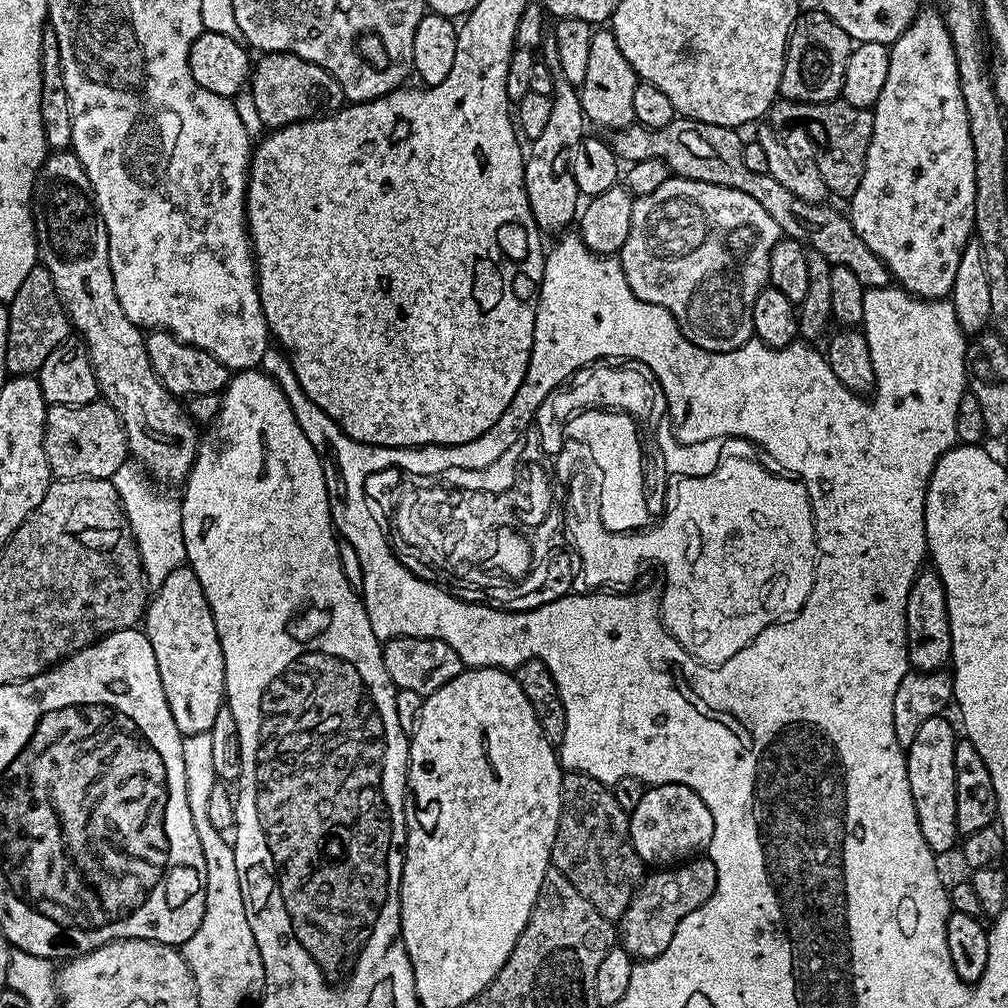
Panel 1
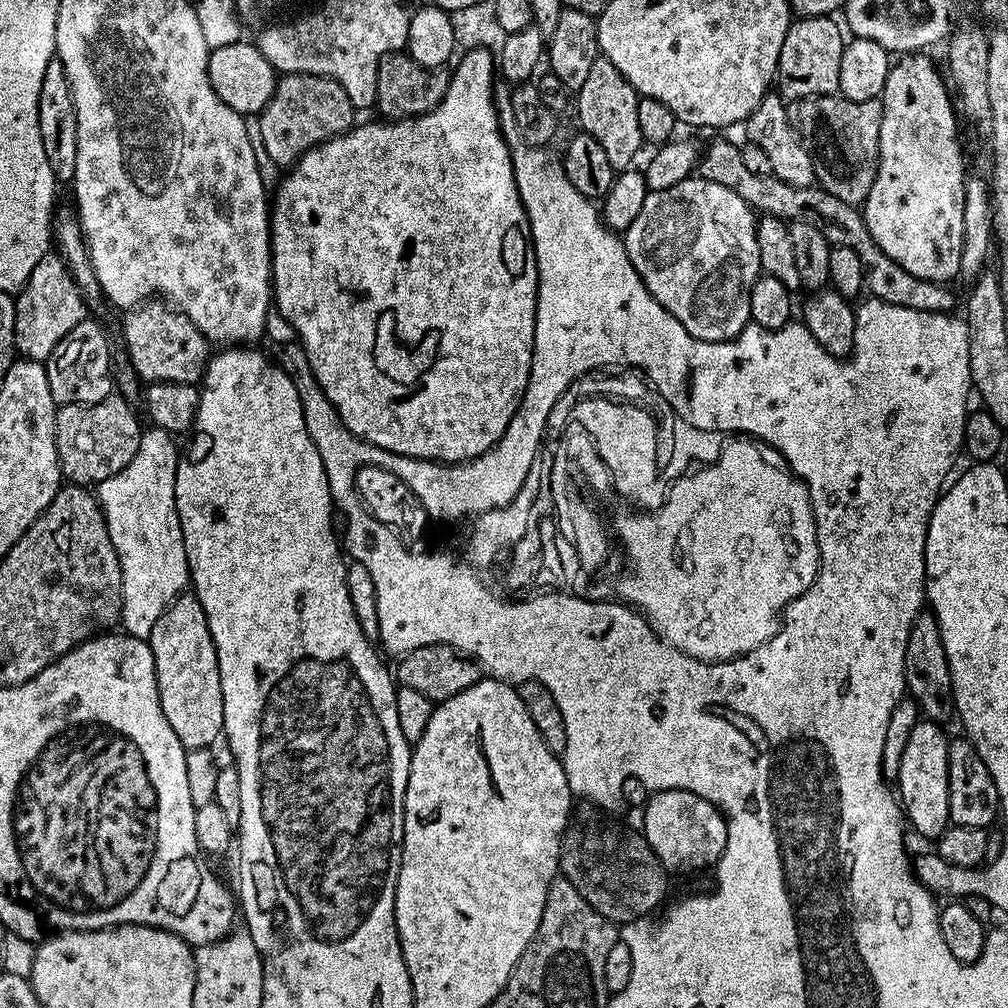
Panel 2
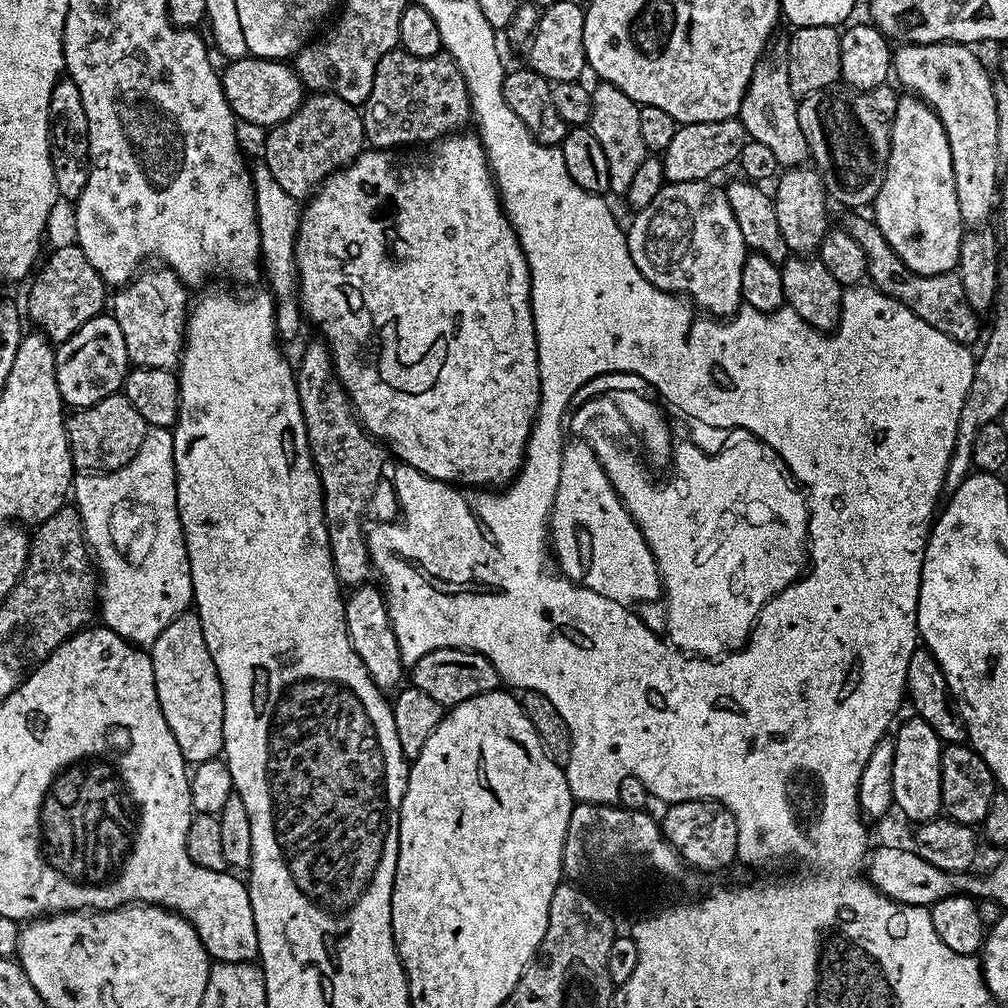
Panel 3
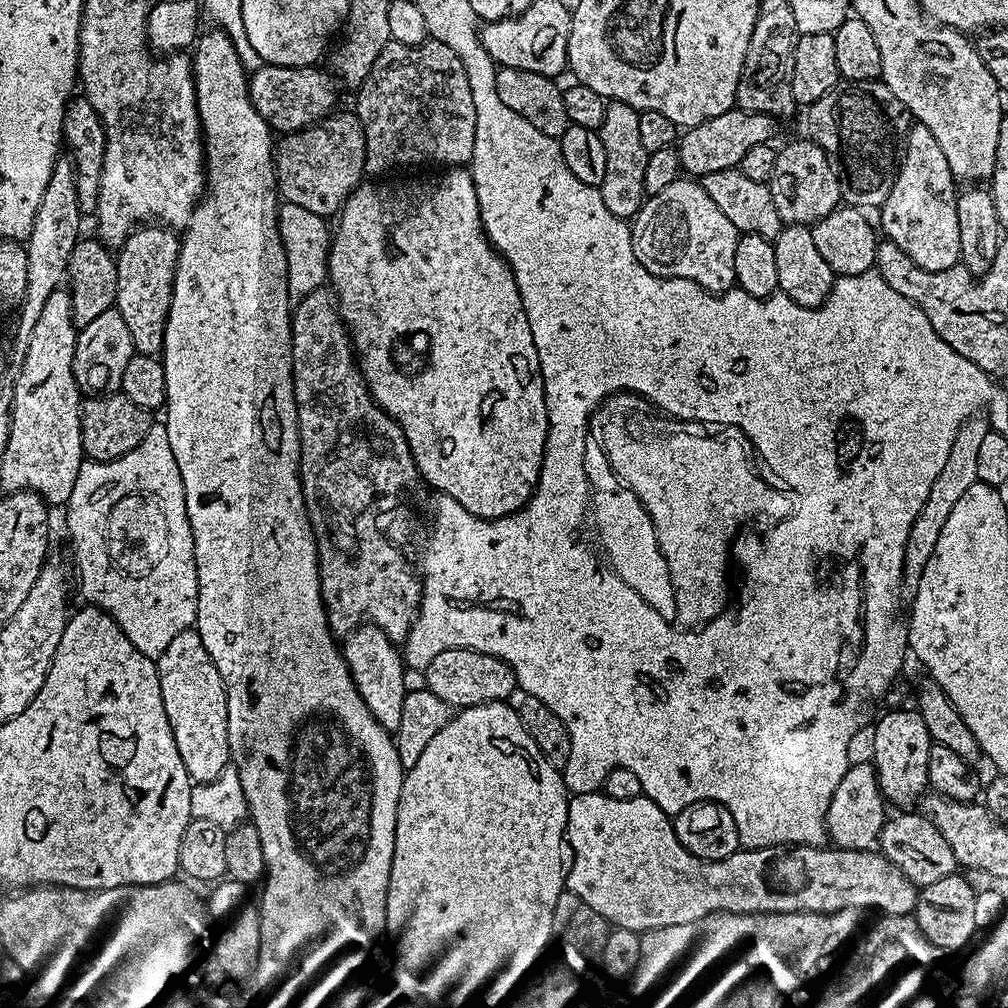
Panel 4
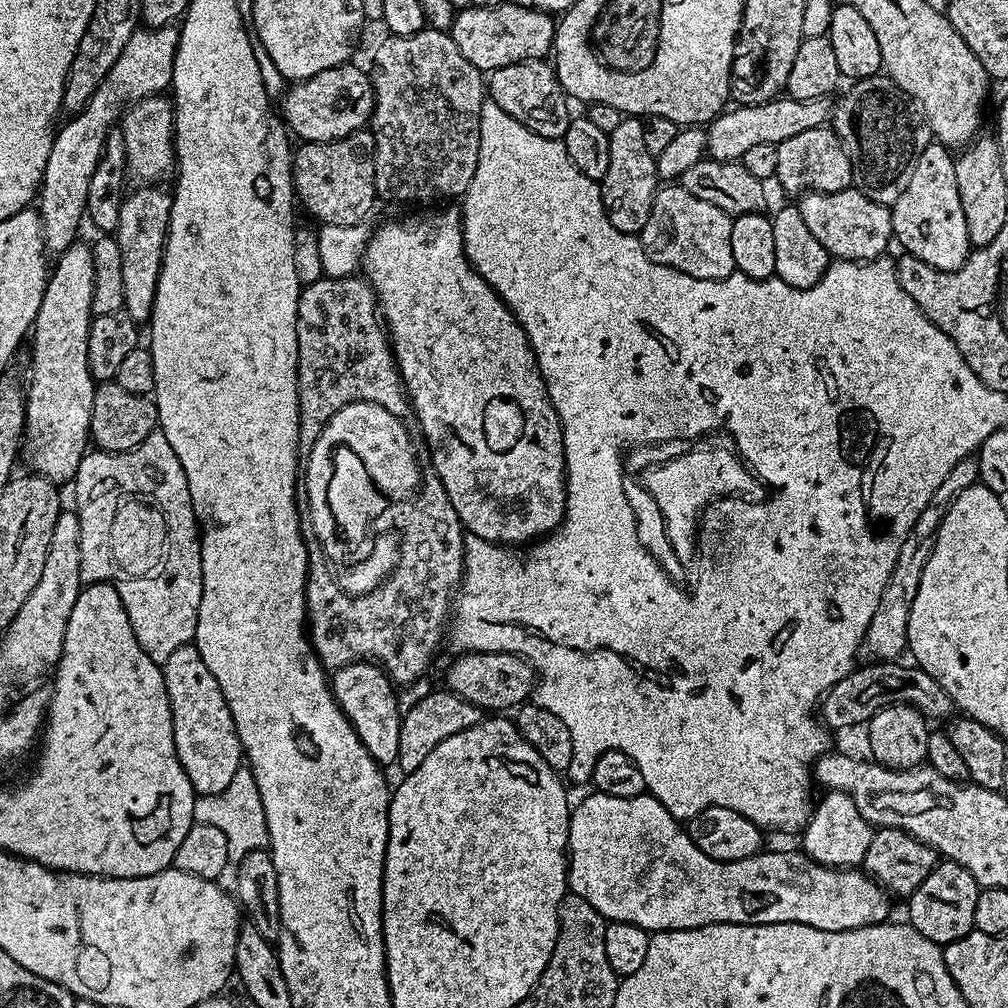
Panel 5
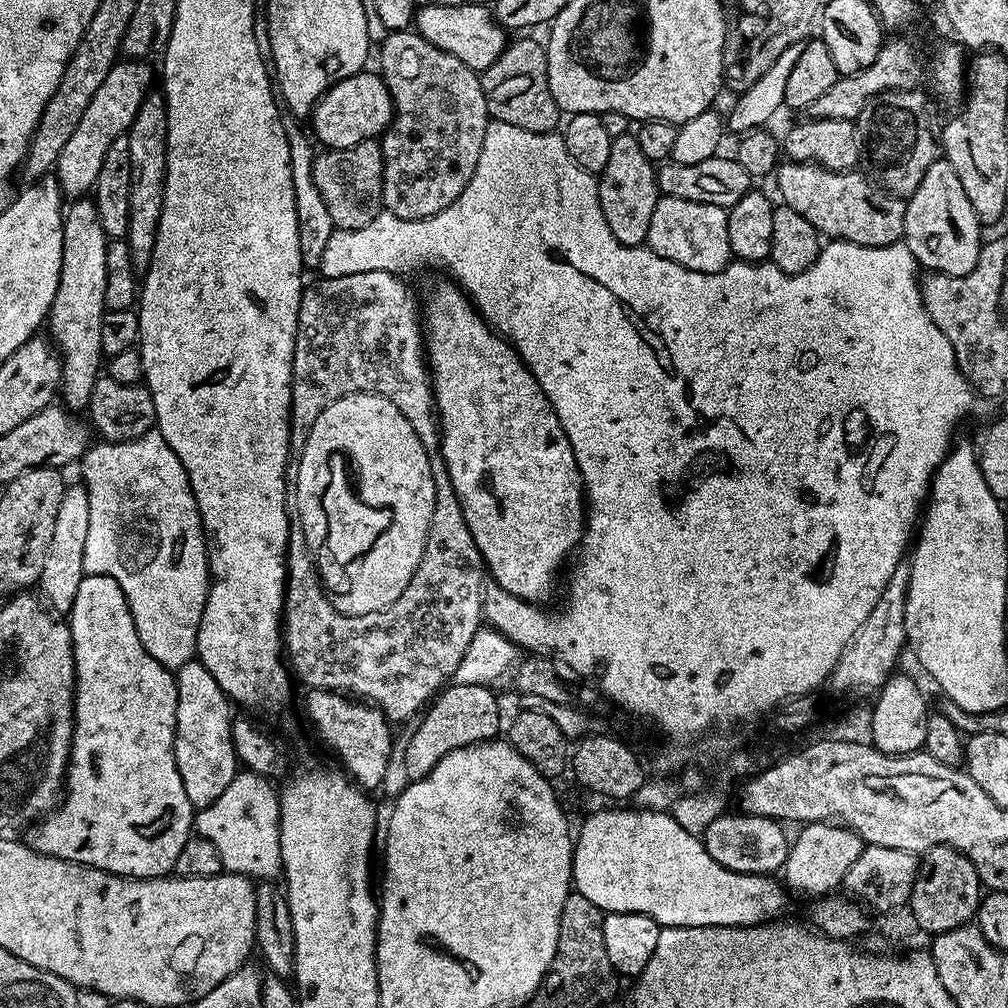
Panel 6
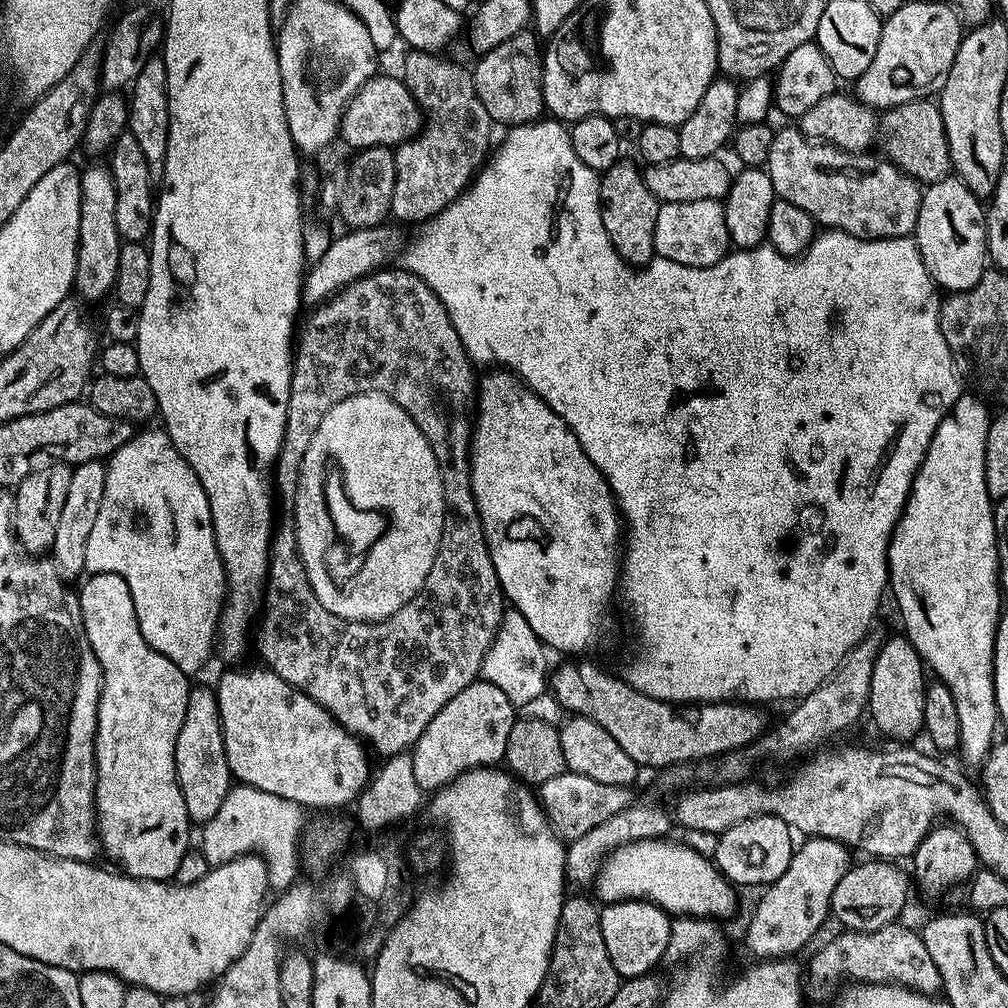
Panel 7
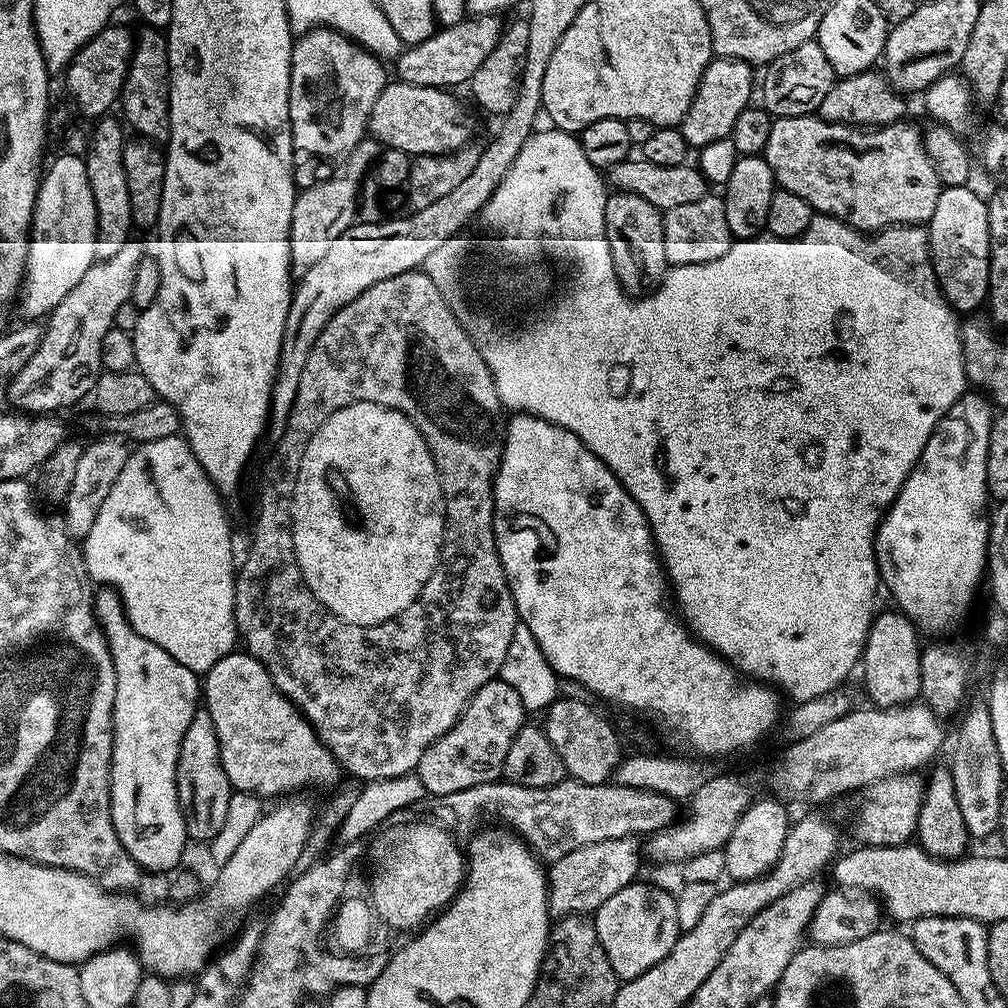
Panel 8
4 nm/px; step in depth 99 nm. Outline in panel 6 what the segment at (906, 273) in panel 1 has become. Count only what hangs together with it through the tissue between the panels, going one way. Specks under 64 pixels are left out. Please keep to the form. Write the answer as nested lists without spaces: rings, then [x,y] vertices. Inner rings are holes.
[[[938,158],[922,174],[922,182],[918,182],[918,190],[907,197],[906,222],[904,223],[903,243],[908,245],[910,254],[914,254],[917,265],[921,269],[932,272],[944,272],[948,276],[965,276],[974,270],[980,257],[982,239],[980,240],[982,225],[974,214],[974,206],[970,206],[970,198],[966,198],[966,190],[962,190],[962,182],[958,182],[958,174],[954,174],[954,166],[943,158]]]

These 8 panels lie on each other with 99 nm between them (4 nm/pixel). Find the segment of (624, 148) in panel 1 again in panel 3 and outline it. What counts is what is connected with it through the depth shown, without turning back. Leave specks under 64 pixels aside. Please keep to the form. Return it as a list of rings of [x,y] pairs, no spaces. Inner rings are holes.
[[[852,214],[846,224],[846,231],[862,246],[862,250],[868,259],[868,275],[873,288],[877,288],[882,294],[886,294],[895,300],[901,300],[918,318],[922,318],[928,324],[932,324],[942,334],[960,344],[975,345],[976,335],[980,332],[978,314],[966,302],[966,290],[962,290],[959,271],[953,270],[923,276],[906,266],[902,258],[886,242],[886,238],[878,230],[875,219],[864,217],[864,214]]]

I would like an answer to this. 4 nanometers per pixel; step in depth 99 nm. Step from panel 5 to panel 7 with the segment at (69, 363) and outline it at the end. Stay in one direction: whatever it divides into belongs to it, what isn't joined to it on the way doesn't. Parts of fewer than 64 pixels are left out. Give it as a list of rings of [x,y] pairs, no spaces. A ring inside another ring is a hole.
[[[103,163],[92,164],[80,174],[80,217],[74,288],[77,293],[80,291],[81,301],[100,300],[107,292],[109,295],[115,289],[121,243],[118,226],[114,226],[114,178]]]

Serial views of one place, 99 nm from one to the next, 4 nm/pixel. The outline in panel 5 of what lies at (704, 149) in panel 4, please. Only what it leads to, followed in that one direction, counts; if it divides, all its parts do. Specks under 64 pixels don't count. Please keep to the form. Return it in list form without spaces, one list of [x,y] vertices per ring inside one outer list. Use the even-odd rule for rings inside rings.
[[[787,94],[765,104],[729,107],[707,125],[707,155],[714,160],[738,162],[742,154],[746,154],[746,150],[751,150],[761,142],[778,145],[786,142],[786,138],[794,138],[794,134],[825,127],[829,123],[833,107],[833,101],[826,96],[794,100]]]

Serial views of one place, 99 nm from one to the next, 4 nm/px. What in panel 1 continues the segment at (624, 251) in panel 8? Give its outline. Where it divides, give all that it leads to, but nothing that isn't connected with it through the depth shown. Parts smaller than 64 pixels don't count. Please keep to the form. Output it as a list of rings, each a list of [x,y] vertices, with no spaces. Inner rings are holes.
[[[611,30],[593,31],[590,38],[590,59],[588,59],[586,65],[586,78],[582,78],[582,82],[578,86],[585,121],[592,123],[593,120],[598,127],[608,128],[607,130],[628,128],[636,123],[634,118],[634,90],[637,83],[636,71],[632,69],[630,62],[626,62],[626,57],[622,55],[622,50],[618,50],[618,40],[614,38]]]

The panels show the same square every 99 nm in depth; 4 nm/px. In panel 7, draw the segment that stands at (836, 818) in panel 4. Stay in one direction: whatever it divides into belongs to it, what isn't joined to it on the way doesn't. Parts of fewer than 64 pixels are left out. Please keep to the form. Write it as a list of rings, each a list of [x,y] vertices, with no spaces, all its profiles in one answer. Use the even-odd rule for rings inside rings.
[[[813,836],[803,841],[804,845],[797,847],[790,858],[790,866],[786,866],[786,874],[778,878],[773,884],[767,885],[763,889],[764,897],[756,904],[756,909],[752,912],[752,917],[748,920],[748,929],[744,932],[744,944],[748,947],[748,952],[752,958],[792,958],[800,952],[816,935],[820,932],[820,927],[824,924],[824,919],[829,919],[832,910],[832,895],[834,886],[842,882],[842,874],[846,874],[850,867],[850,849],[848,845]]]

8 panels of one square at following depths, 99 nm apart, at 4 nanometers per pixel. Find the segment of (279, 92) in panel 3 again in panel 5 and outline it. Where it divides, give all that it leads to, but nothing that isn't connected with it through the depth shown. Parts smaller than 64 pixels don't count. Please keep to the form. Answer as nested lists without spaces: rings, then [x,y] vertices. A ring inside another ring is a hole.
[[[356,62],[341,64],[339,68],[322,70],[309,80],[300,80],[283,93],[284,112],[282,119],[297,141],[317,144],[334,142],[361,131],[371,121],[372,77],[356,65]]]

